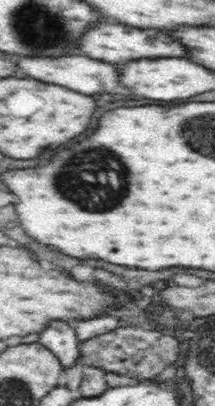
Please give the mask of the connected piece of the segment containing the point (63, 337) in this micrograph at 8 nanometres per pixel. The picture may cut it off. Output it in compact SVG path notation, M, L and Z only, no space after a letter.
M53 319L53 321L45 323L45 327L39 333L38 342L55 352L63 367L71 365L71 362L77 358L76 335L73 333L73 329L61 319Z

